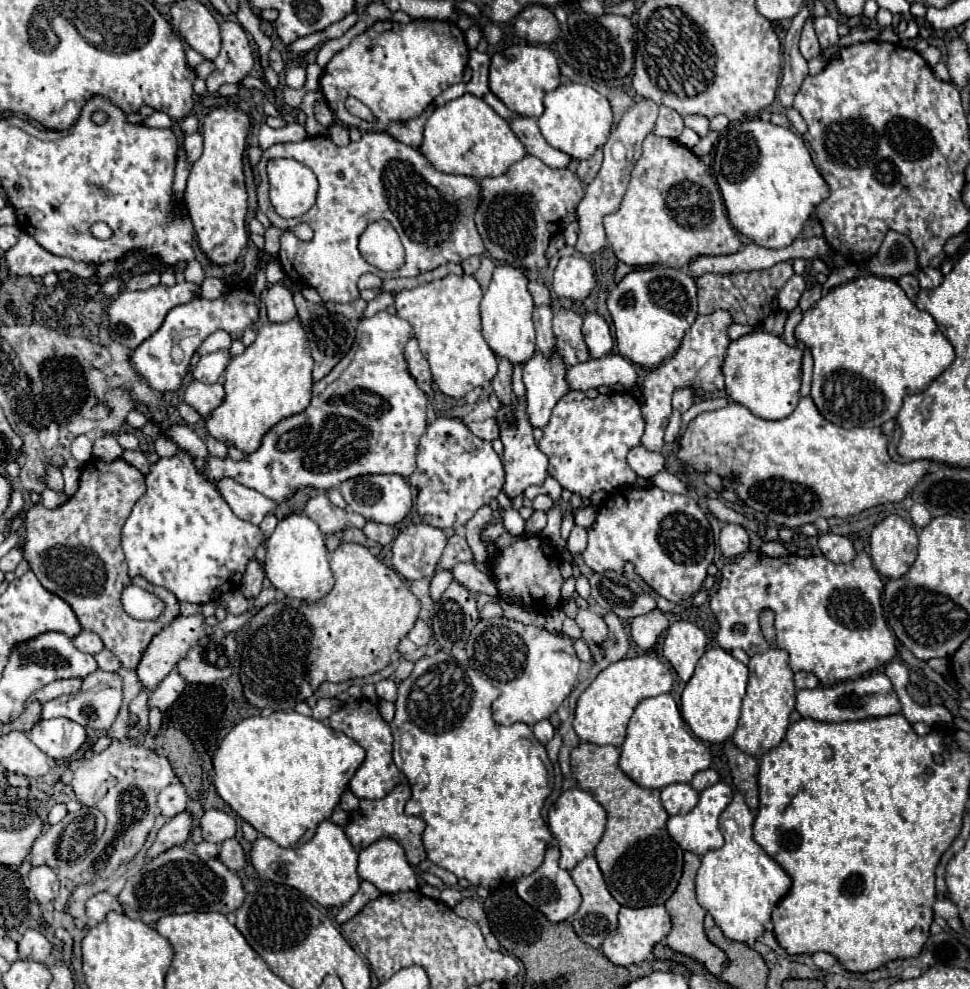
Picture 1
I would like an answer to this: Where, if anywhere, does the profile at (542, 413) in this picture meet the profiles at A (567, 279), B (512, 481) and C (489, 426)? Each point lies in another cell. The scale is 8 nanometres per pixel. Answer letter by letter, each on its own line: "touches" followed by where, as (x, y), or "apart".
A: apart
B: touches (527, 414)
C: apart

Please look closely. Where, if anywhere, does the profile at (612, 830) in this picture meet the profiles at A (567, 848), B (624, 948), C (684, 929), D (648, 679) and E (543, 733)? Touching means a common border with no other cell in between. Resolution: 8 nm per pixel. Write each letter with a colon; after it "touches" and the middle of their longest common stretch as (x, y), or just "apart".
A: touches (601, 807)
B: touches (643, 906)
C: touches (679, 880)
D: touches (599, 744)
E: apart

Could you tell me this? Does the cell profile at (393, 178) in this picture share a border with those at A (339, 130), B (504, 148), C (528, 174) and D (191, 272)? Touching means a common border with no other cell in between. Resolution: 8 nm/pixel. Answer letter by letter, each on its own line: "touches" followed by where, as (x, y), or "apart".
A: touches (335, 143)
B: touches (442, 171)
C: touches (480, 197)
D: apart

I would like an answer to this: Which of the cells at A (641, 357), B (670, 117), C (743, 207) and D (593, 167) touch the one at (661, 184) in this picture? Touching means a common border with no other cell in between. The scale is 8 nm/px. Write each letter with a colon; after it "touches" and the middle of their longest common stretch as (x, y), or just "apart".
A: touches (661, 265)
B: touches (663, 137)
C: touches (724, 203)
D: apart

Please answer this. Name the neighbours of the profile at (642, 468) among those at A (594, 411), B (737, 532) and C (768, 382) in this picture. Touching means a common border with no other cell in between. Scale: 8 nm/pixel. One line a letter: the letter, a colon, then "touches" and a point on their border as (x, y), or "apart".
A: touches (628, 463)
B: apart
C: apart

